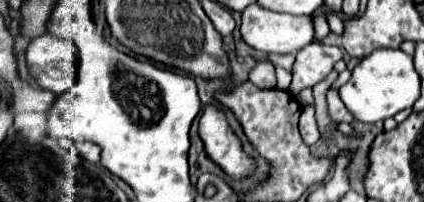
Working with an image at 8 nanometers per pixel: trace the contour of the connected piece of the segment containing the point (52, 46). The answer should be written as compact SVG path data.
M43 34L29 44L27 66L37 84L57 96L65 94L77 78L73 44L57 40L49 34Z

